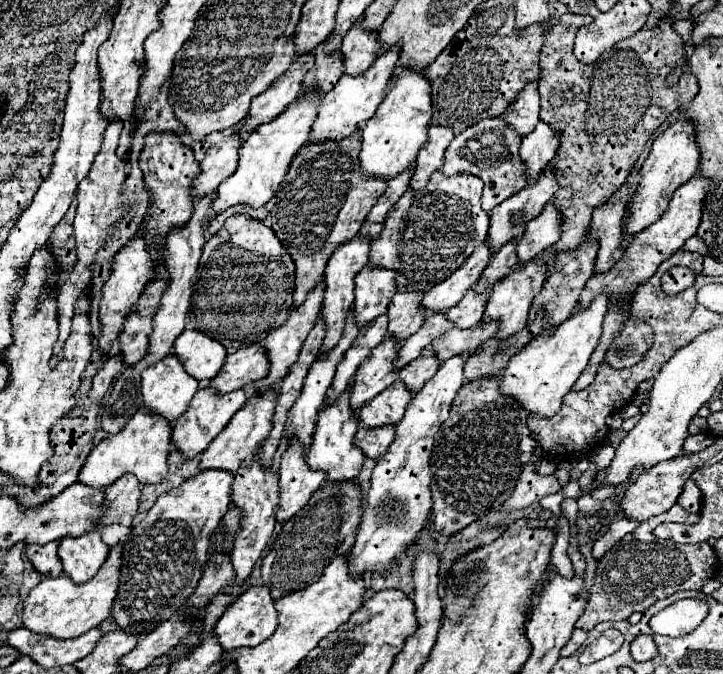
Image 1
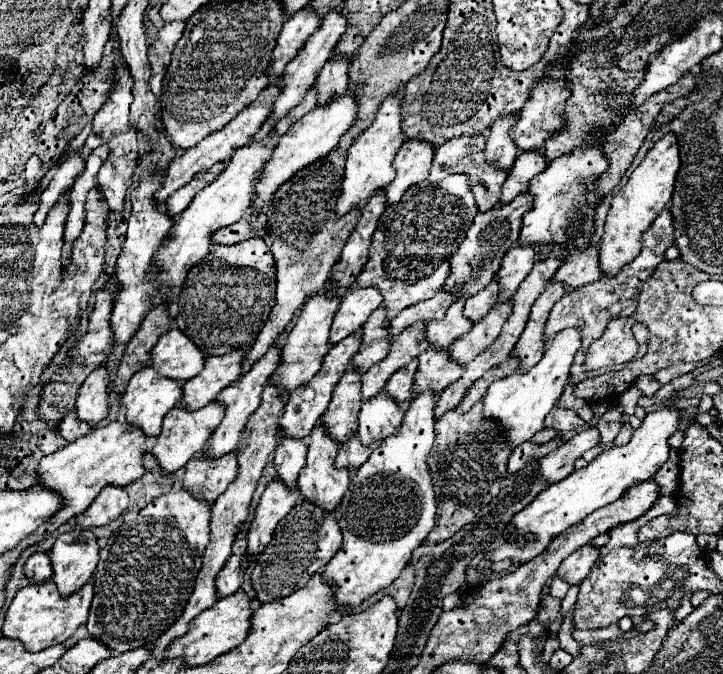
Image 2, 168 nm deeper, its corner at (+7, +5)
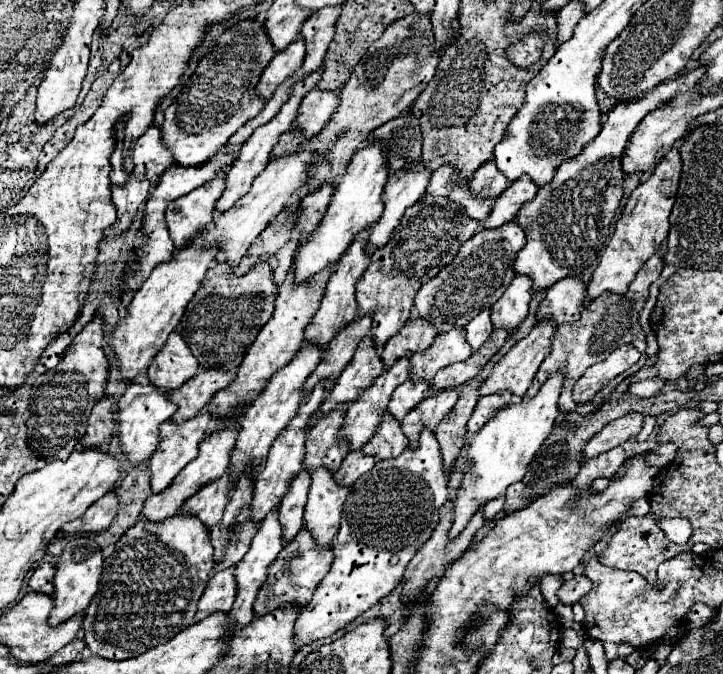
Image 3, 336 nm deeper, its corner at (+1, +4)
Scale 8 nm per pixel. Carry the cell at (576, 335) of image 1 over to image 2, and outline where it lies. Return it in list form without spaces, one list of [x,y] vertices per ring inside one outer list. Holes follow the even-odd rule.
[[[565,328],[557,332],[553,340],[549,340],[543,358],[531,370],[527,372],[515,370],[513,374],[495,380],[487,388],[487,394],[483,398],[485,416],[497,418],[501,422],[501,426],[507,430],[507,438],[511,440],[511,448],[531,440],[535,432],[545,428],[543,420],[551,412],[555,402],[561,398],[565,384],[569,380],[569,368],[579,348],[581,348],[581,328]]]

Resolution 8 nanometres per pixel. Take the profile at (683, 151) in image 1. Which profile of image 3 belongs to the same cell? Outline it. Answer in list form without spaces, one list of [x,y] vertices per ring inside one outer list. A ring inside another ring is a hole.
[[[671,149],[669,155],[661,159],[661,163],[655,167],[653,175],[641,183],[627,199],[625,211],[621,219],[615,225],[615,233],[597,265],[593,271],[593,277],[587,285],[587,299],[593,301],[601,293],[627,293],[631,281],[635,279],[637,271],[645,265],[645,261],[657,253],[663,245],[663,241],[669,235],[669,215],[675,203],[677,195],[677,185],[681,177],[681,157],[677,149]]]

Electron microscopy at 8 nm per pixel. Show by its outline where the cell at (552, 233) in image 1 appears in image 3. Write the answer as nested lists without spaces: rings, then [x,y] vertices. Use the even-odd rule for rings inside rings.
[[[517,275],[503,297],[491,309],[491,323],[495,329],[505,329],[515,333],[517,327],[525,321],[531,301],[531,281],[525,275]]]

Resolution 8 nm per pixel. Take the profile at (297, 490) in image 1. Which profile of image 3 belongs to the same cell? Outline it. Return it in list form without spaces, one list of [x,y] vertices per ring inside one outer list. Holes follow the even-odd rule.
[[[277,509],[271,511],[265,521],[261,523],[257,535],[253,537],[253,543],[251,543],[251,549],[247,551],[247,555],[241,559],[241,563],[237,563],[233,575],[235,575],[235,581],[237,581],[237,597],[235,597],[235,603],[233,603],[233,609],[229,613],[229,617],[233,619],[233,625],[229,629],[229,633],[235,633],[237,629],[243,629],[245,625],[251,623],[253,619],[253,601],[267,577],[267,567],[277,559],[279,551],[283,549],[283,541],[281,541],[281,525],[279,525],[279,517],[277,517]]]

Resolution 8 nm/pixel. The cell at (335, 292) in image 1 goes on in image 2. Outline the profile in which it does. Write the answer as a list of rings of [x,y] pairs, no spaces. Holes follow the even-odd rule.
[[[325,288],[311,294],[311,298],[305,302],[301,316],[297,318],[293,330],[289,332],[289,336],[281,348],[281,368],[275,370],[275,374],[269,378],[273,384],[279,384],[281,390],[291,392],[299,384],[307,384],[307,380],[311,380],[319,372],[323,356],[327,354],[327,348],[331,346],[329,332],[331,332],[335,312],[339,310],[339,304],[341,304],[341,298],[337,294],[327,296]]]

